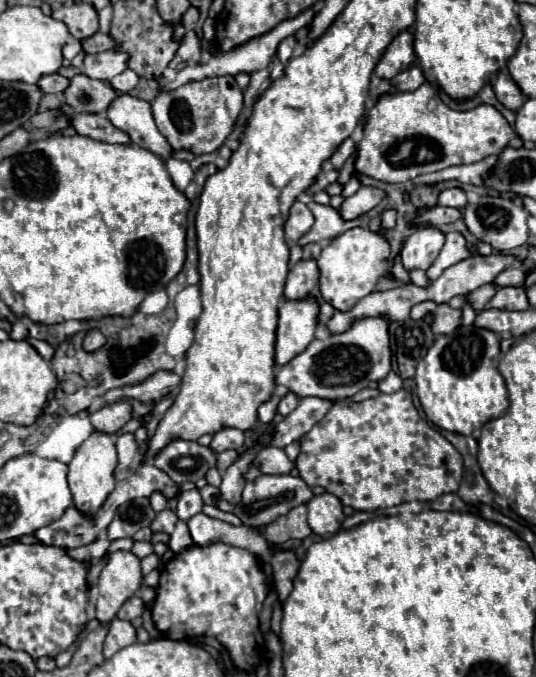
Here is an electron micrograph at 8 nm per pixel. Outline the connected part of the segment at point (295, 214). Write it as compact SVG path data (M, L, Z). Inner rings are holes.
M296 201L296 203L292 205L292 209L290 209L290 217L288 217L286 225L284 225L286 239L296 243L304 233L308 233L308 229L312 227L312 223L314 223L314 215L312 215L312 211L308 209L308 205Z

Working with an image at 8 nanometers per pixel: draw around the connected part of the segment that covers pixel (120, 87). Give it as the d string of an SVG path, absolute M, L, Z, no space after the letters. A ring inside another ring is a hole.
M126 71L126 73L122 73L122 75L116 75L112 81L110 81L110 85L116 89L116 91L122 91L122 93L128 93L130 89L134 89L136 85L138 85L138 75L134 73L134 71Z

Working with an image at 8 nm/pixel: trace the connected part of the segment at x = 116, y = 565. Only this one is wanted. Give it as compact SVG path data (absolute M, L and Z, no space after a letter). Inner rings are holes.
M116 551L108 557L108 563L104 565L100 577L98 577L98 585L96 585L96 619L100 623L108 623L116 617L118 609L124 605L124 601L128 597L132 597L142 581L142 573L140 573L140 559L132 553L132 551Z

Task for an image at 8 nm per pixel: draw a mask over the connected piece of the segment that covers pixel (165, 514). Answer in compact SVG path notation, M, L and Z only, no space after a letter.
M166 507L166 509L162 509L162 511L156 515L156 519L152 521L152 531L154 531L154 533L164 531L164 533L168 533L168 535L170 535L170 533L174 531L176 521L178 521L176 513L174 513L170 507Z

